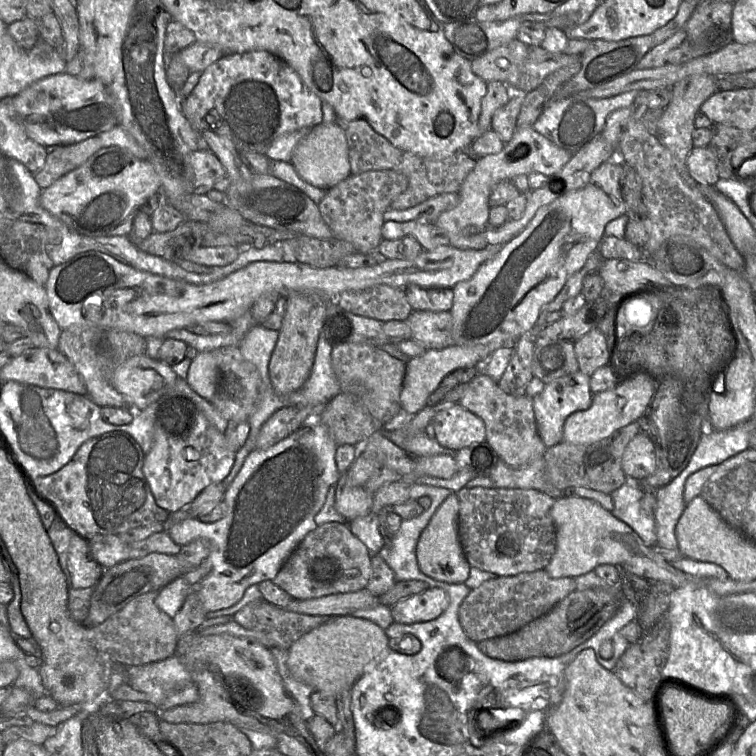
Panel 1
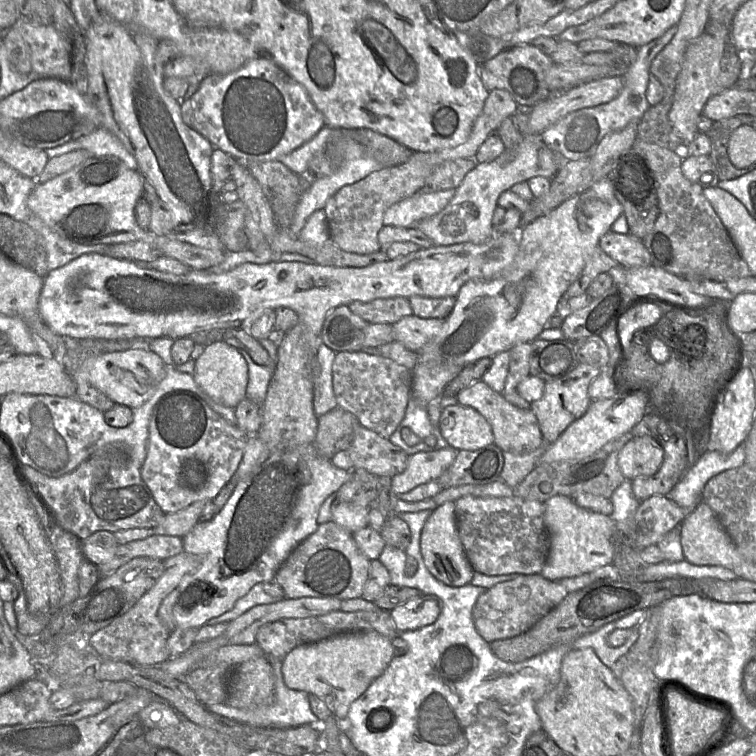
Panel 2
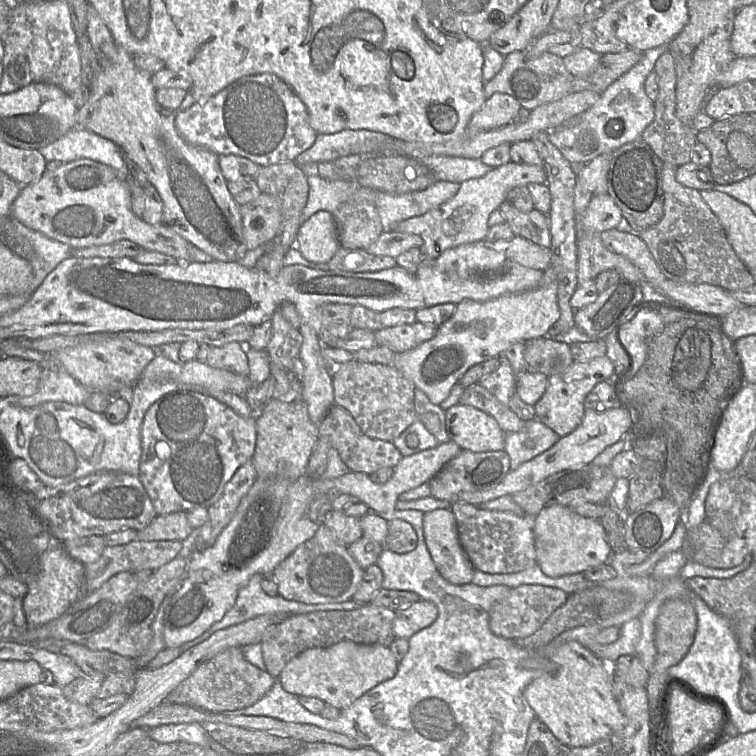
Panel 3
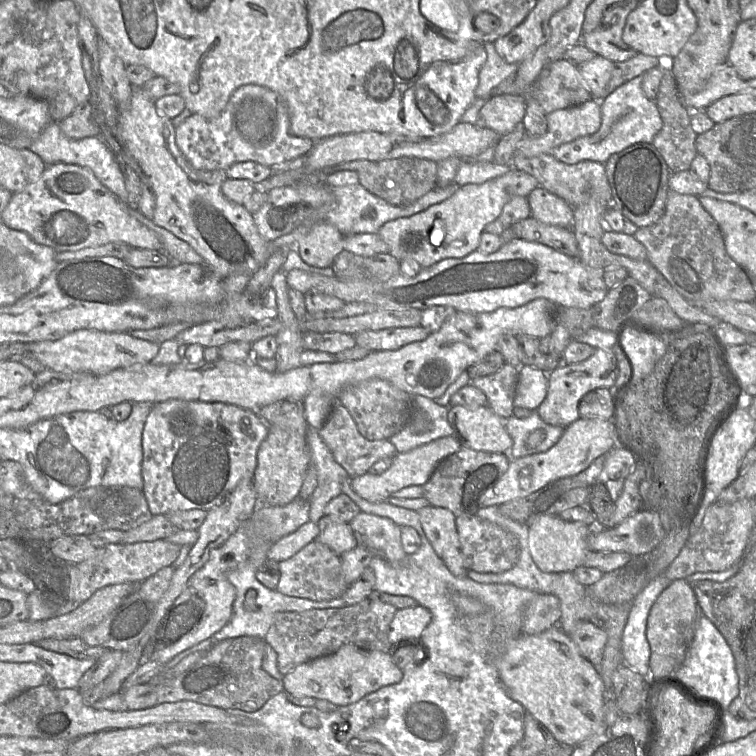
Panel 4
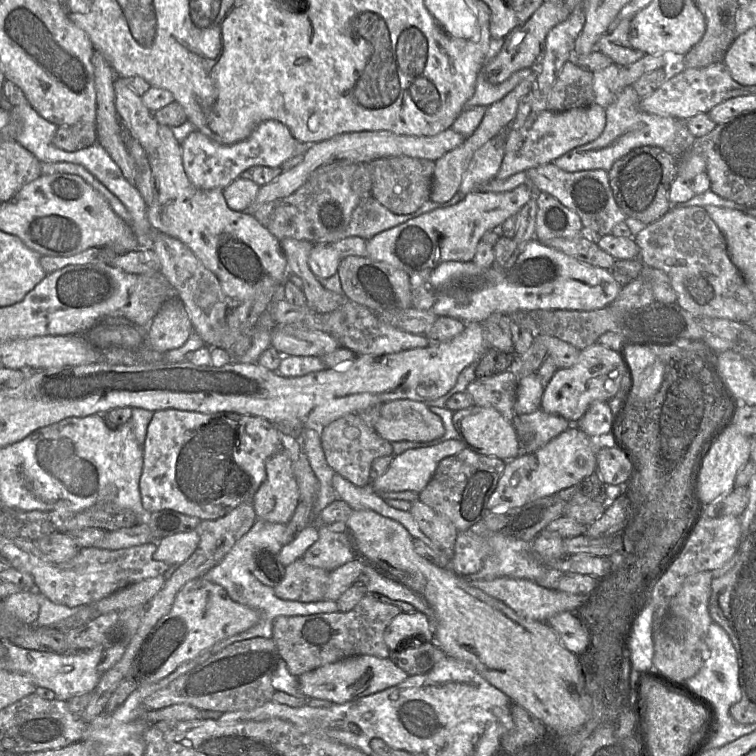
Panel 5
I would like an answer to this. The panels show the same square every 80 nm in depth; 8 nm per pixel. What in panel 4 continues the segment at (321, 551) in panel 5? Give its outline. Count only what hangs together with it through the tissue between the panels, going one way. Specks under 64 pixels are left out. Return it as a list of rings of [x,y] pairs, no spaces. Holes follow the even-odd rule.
[[[323,516],[318,526],[320,533],[316,540],[340,556],[358,545],[349,523]]]

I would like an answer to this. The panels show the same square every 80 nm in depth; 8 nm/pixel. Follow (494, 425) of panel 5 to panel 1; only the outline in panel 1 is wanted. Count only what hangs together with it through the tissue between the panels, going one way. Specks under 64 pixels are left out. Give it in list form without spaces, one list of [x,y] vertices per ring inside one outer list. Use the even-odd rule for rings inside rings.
[[[440,402],[432,420],[435,439],[444,448],[460,450],[485,442],[484,421],[458,403]]]

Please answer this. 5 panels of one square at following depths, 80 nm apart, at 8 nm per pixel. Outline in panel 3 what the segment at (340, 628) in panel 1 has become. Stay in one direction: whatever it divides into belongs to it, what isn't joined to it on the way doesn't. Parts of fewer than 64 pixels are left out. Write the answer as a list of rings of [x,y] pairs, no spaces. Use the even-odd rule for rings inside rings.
[[[341,641],[329,647],[303,651],[286,664],[279,680],[282,687],[291,694],[316,697],[325,704],[344,710],[373,687],[392,679],[397,669],[398,662],[389,647]]]

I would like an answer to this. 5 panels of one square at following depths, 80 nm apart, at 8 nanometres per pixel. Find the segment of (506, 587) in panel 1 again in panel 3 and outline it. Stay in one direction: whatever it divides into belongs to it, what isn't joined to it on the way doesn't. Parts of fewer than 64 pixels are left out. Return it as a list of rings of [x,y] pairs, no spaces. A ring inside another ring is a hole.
[[[521,585],[509,593],[490,609],[489,626],[491,631],[505,639],[523,639],[536,632],[550,615],[568,598],[561,589],[545,585]]]

